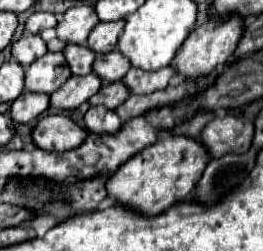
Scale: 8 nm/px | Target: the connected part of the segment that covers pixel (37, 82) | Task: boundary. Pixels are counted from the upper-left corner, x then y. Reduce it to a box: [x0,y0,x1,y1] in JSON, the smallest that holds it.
[26,51,70,93]

